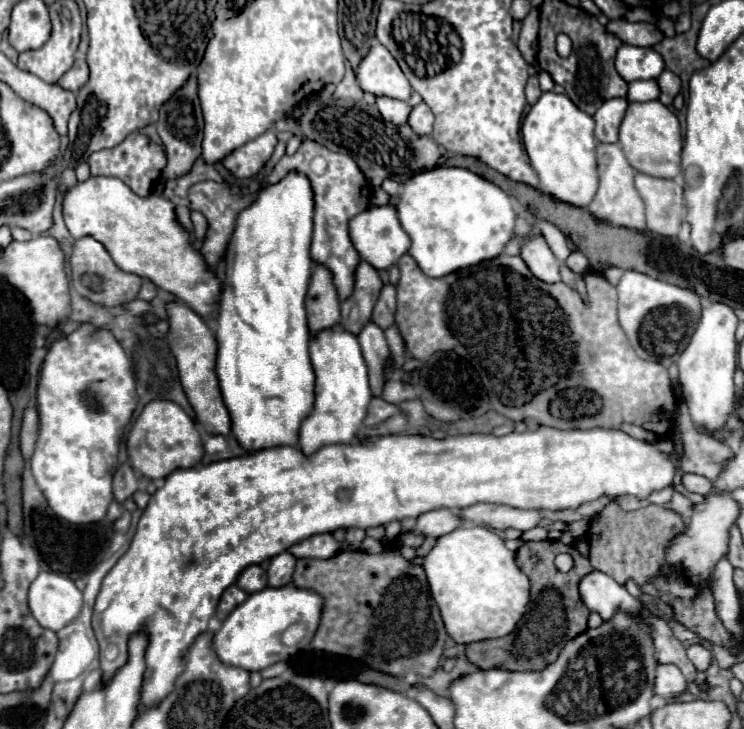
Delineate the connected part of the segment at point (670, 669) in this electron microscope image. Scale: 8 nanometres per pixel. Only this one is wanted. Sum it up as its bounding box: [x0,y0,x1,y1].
[654,664,686,696]

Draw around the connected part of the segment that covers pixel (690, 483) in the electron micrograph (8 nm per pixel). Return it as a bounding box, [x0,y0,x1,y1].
[682,474,720,494]

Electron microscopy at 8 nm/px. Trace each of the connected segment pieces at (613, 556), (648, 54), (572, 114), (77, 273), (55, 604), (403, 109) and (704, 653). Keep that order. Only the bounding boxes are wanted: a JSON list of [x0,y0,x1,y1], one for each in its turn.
[[588,502,686,596],[616,44,664,80],[522,92,598,208],[70,236,142,306],[28,572,82,632],[376,96,410,126],[686,644,712,670]]

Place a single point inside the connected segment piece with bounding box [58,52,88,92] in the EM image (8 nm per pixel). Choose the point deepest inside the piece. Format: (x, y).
(77, 76)

